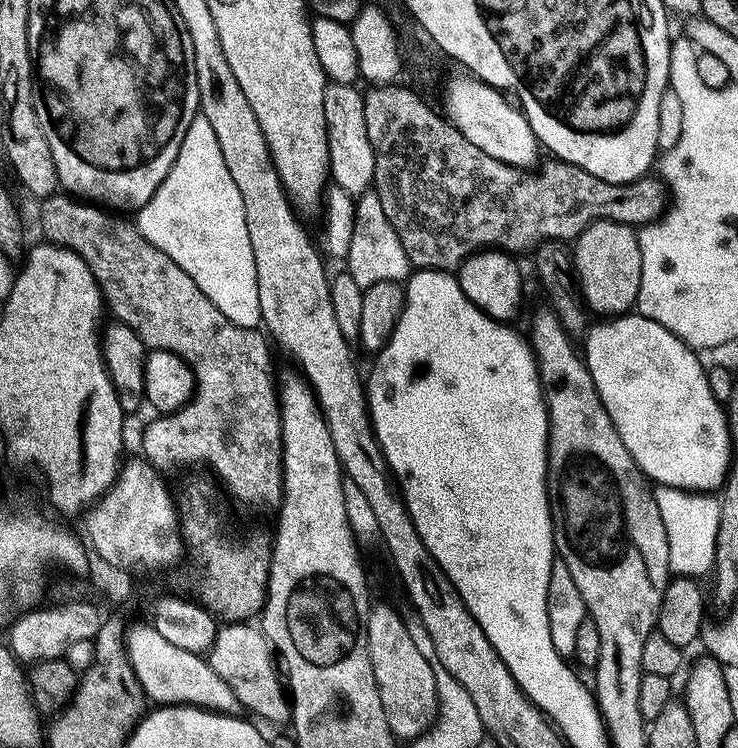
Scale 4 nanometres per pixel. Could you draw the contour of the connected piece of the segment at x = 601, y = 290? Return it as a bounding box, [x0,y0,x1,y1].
[574,220,642,318]

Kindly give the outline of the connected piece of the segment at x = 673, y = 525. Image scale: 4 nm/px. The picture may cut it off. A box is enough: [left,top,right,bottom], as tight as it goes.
[655,488,722,578]

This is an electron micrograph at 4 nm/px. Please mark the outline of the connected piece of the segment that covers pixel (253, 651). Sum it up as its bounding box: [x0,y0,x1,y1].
[210,622,292,725]

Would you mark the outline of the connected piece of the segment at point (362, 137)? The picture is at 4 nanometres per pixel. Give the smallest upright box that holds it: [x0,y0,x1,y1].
[326,83,376,198]

